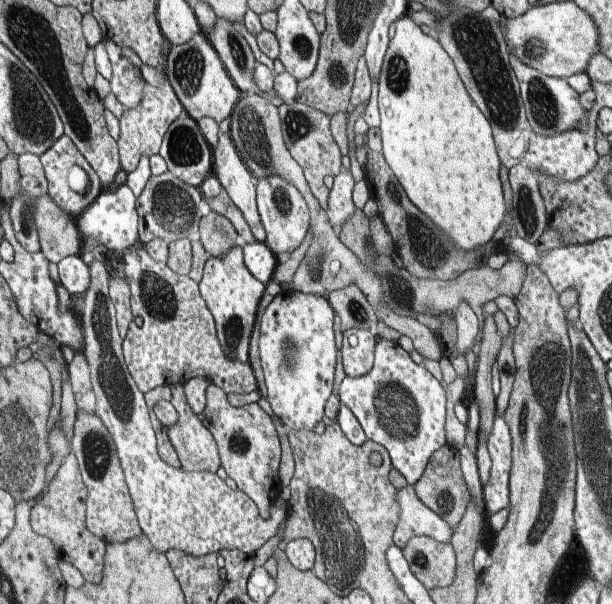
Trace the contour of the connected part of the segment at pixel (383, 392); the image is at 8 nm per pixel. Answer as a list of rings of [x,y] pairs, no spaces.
[[[379,339],[372,369],[361,377],[345,376],[336,395],[354,413],[368,440],[388,451],[391,465],[409,485],[423,477],[431,458],[446,443],[446,393],[438,379],[416,365],[399,343]]]

